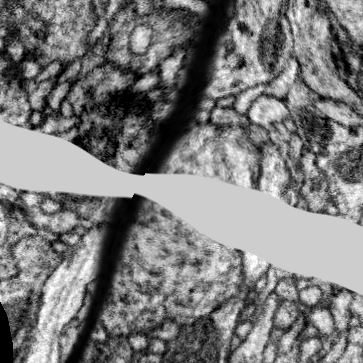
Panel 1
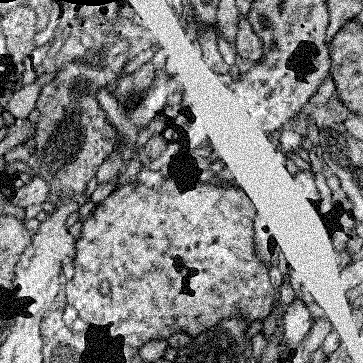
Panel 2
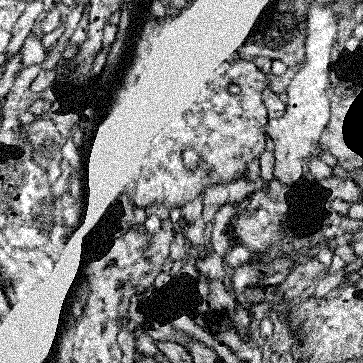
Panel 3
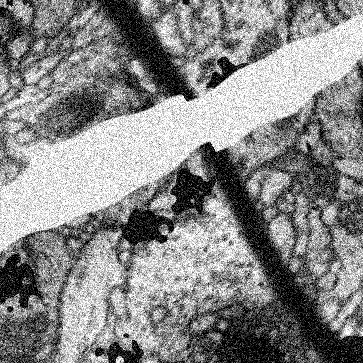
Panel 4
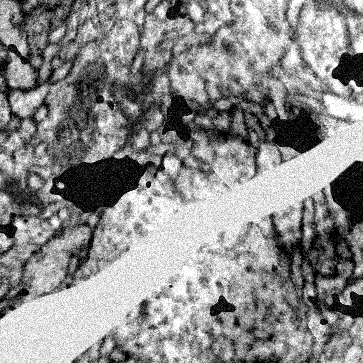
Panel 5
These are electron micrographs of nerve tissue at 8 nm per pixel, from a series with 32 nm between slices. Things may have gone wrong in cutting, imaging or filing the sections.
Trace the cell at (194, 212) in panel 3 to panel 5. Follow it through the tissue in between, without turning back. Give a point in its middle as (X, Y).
(170, 164)

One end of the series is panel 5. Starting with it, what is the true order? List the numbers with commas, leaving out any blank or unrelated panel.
5, 2, 4, 1, 3

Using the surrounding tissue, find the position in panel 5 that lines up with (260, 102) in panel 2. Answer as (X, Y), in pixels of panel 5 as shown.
(222, 67)

